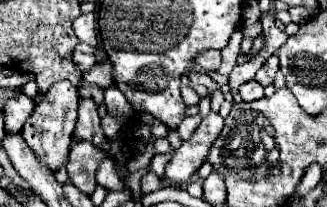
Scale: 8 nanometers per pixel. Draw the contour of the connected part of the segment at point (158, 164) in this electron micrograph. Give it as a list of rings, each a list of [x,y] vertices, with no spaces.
[[[171,150],[169,154],[154,154],[154,158],[152,158],[152,162],[150,162],[150,170],[152,172],[156,172],[160,178],[164,178],[162,174],[164,174],[164,166],[166,166],[166,162],[170,160],[170,156],[175,150]]]

